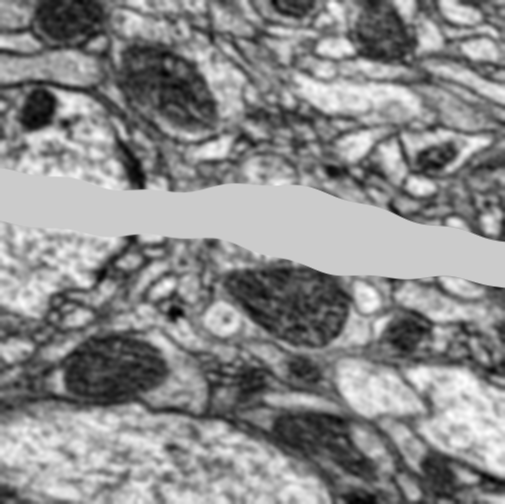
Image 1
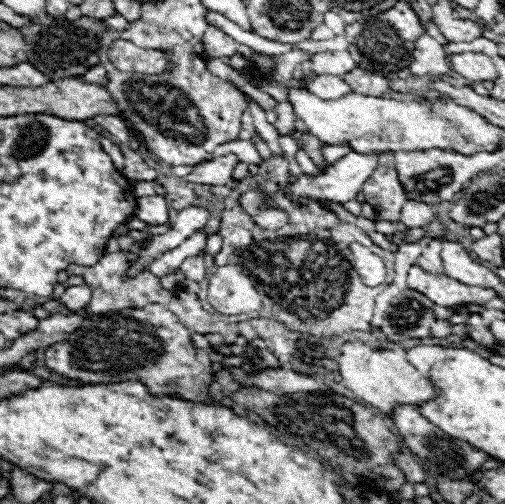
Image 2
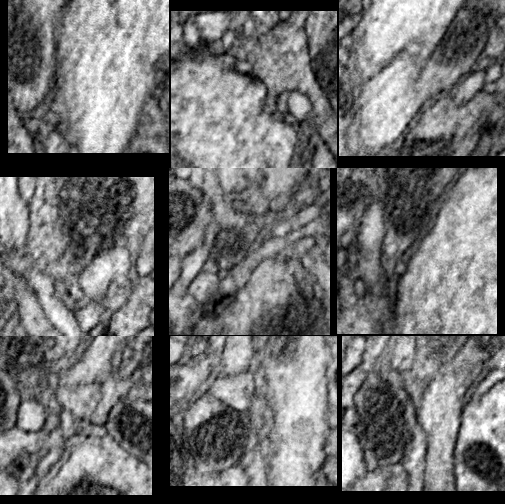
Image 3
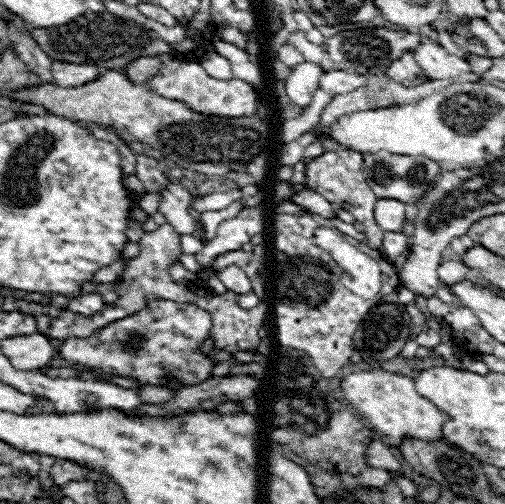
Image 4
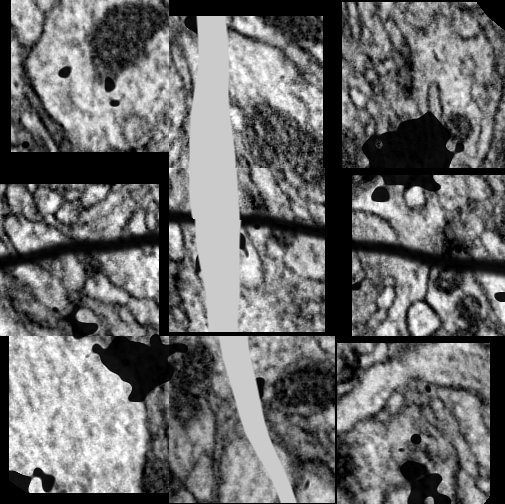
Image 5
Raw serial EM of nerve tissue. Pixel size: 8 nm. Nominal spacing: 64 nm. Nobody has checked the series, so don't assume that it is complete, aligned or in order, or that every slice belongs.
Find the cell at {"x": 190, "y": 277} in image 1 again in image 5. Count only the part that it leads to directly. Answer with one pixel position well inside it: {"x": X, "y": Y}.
{"x": 174, "y": 248}

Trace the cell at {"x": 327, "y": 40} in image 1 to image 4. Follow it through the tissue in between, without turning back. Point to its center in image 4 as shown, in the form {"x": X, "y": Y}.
{"x": 304, "y": 81}

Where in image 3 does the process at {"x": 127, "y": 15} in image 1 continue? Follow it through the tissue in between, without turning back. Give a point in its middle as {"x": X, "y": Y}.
{"x": 403, "y": 353}

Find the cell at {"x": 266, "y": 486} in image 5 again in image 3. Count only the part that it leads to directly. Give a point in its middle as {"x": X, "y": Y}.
{"x": 389, "y": 100}

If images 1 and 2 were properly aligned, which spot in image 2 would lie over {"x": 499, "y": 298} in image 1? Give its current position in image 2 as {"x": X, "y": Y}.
{"x": 502, "y": 279}

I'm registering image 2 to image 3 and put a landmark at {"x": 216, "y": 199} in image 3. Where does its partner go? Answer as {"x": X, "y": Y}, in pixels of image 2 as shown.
{"x": 302, "y": 53}

